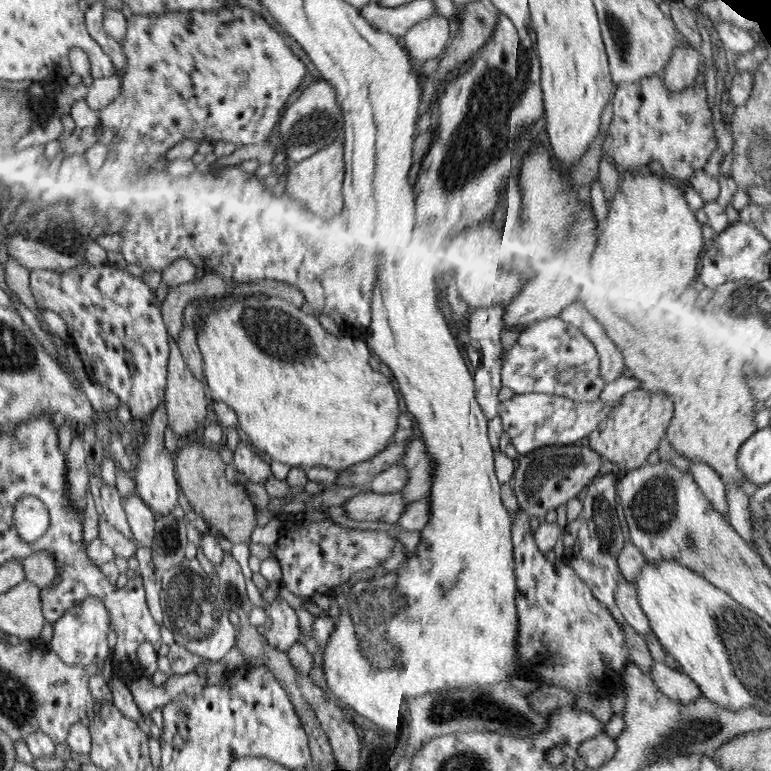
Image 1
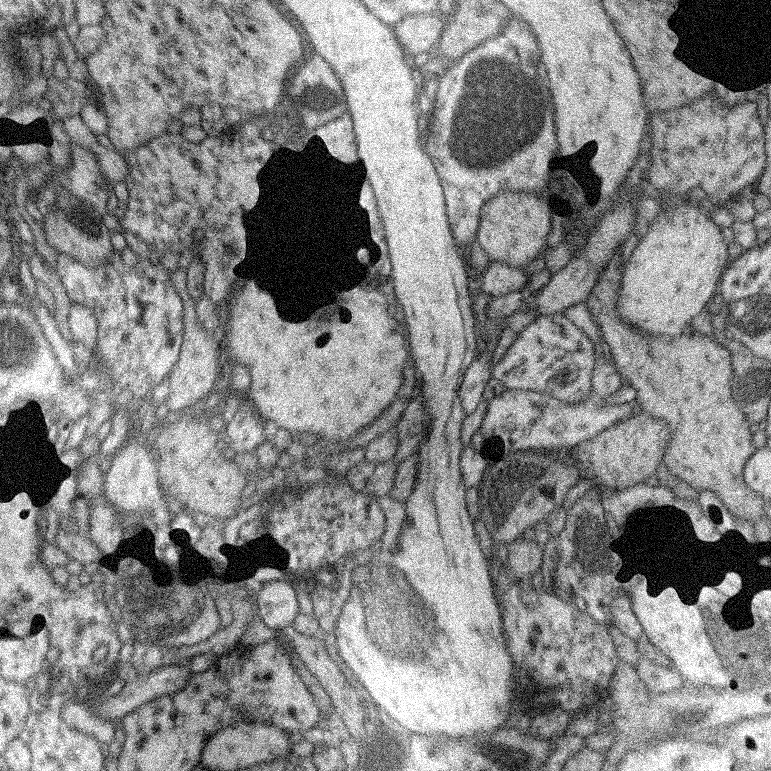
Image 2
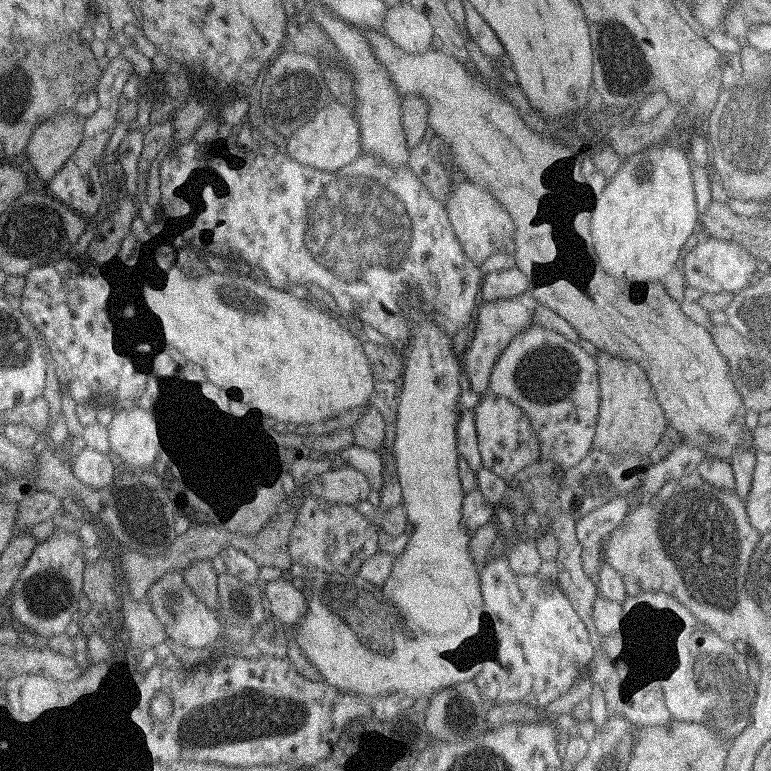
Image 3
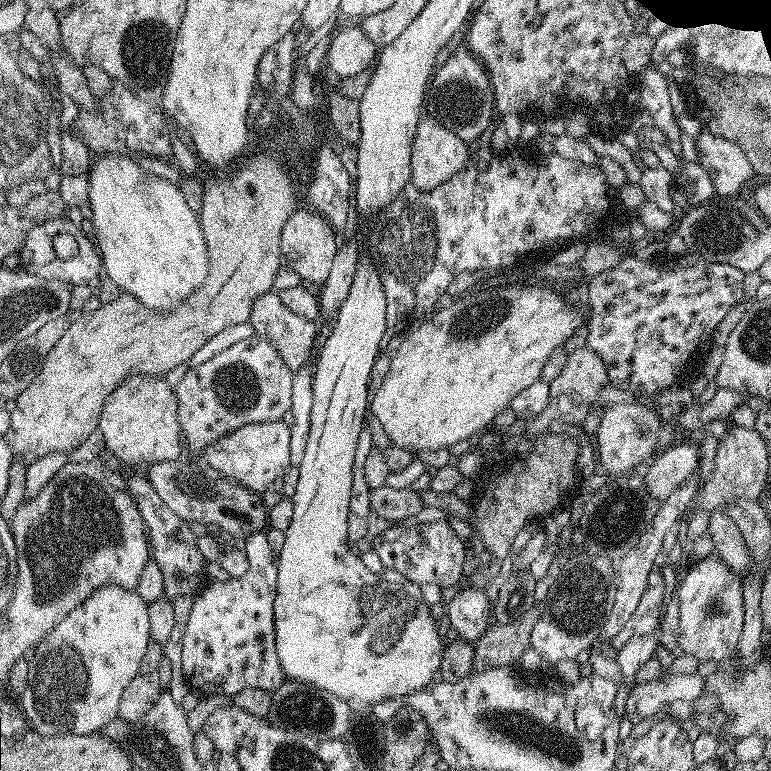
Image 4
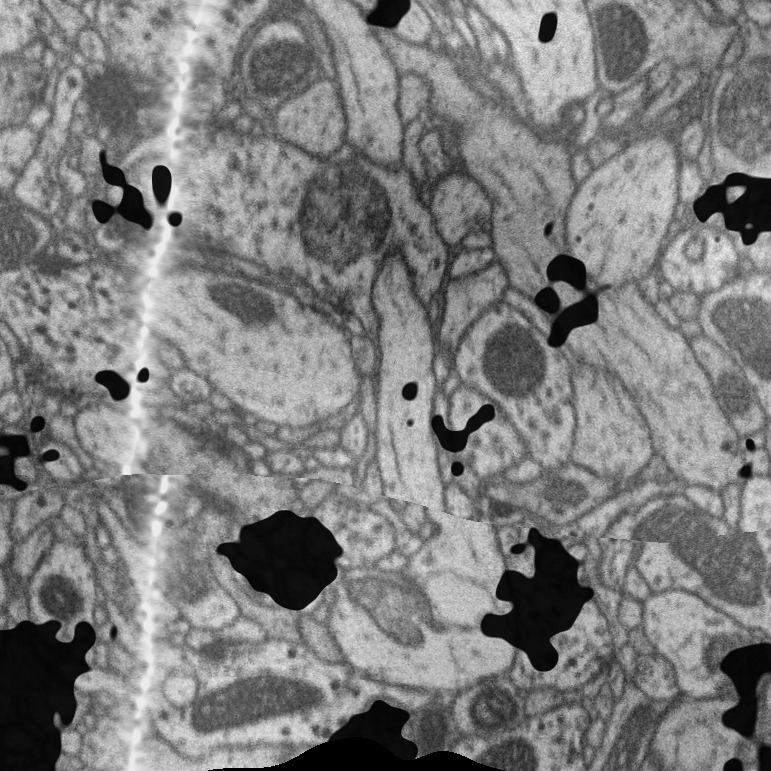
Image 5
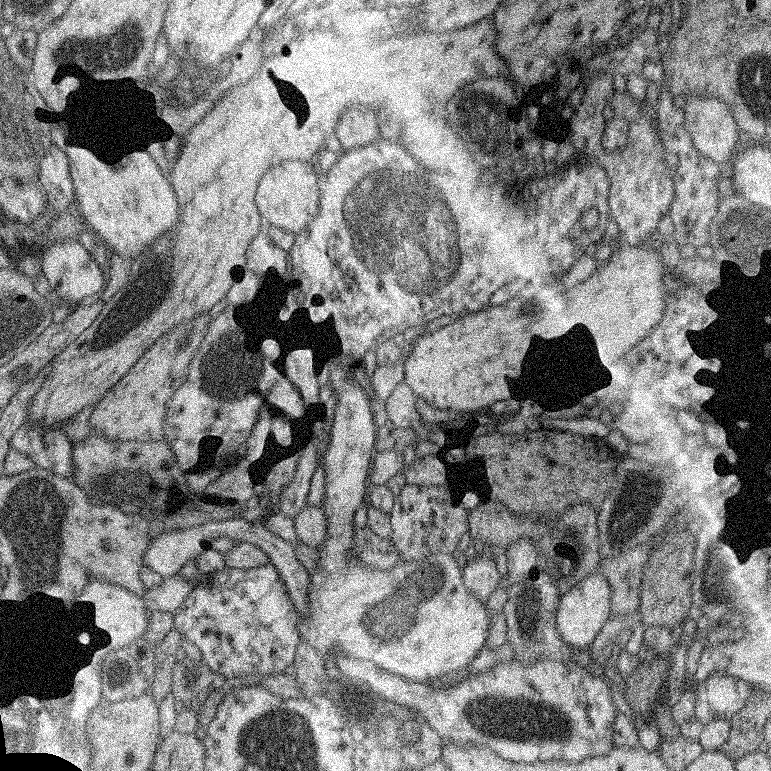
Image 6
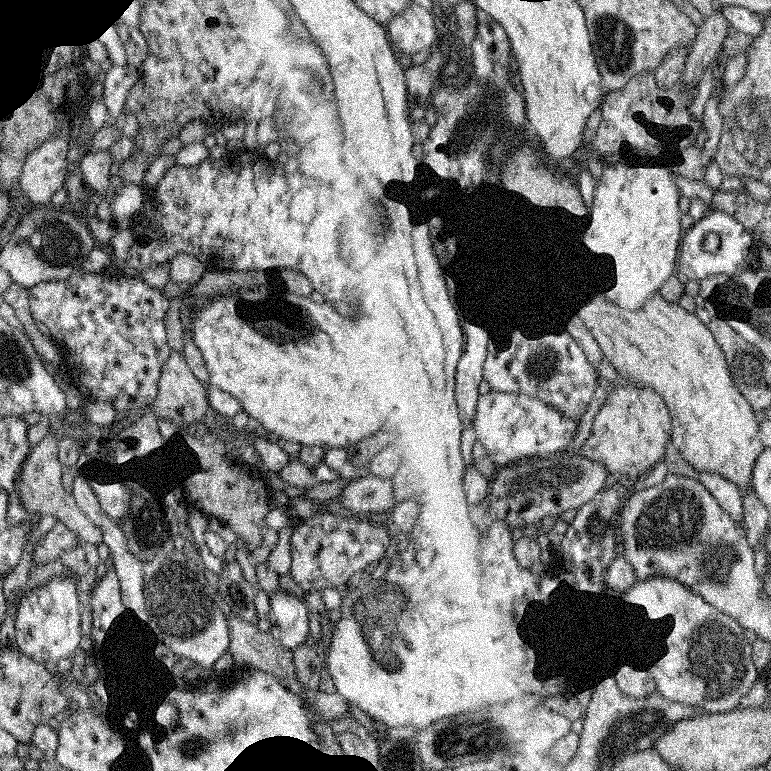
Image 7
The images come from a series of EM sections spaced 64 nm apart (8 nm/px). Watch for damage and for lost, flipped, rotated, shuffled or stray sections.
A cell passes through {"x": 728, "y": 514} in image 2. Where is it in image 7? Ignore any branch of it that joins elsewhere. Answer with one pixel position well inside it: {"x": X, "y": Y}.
{"x": 730, "y": 498}

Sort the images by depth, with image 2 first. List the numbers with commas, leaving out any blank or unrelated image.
2, 1, 7, 4, 5, 3, 6

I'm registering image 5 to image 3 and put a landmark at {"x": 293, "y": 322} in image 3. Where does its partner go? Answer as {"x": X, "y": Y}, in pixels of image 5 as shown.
{"x": 283, "y": 323}

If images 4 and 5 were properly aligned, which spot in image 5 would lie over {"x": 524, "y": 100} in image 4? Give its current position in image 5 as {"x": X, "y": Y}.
{"x": 206, "y": 68}

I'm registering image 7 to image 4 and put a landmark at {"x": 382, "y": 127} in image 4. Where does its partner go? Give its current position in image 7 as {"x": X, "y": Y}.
{"x": 380, "y": 103}

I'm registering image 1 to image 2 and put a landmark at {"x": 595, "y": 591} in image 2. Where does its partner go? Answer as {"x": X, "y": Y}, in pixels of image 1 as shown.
{"x": 607, "y": 575}

